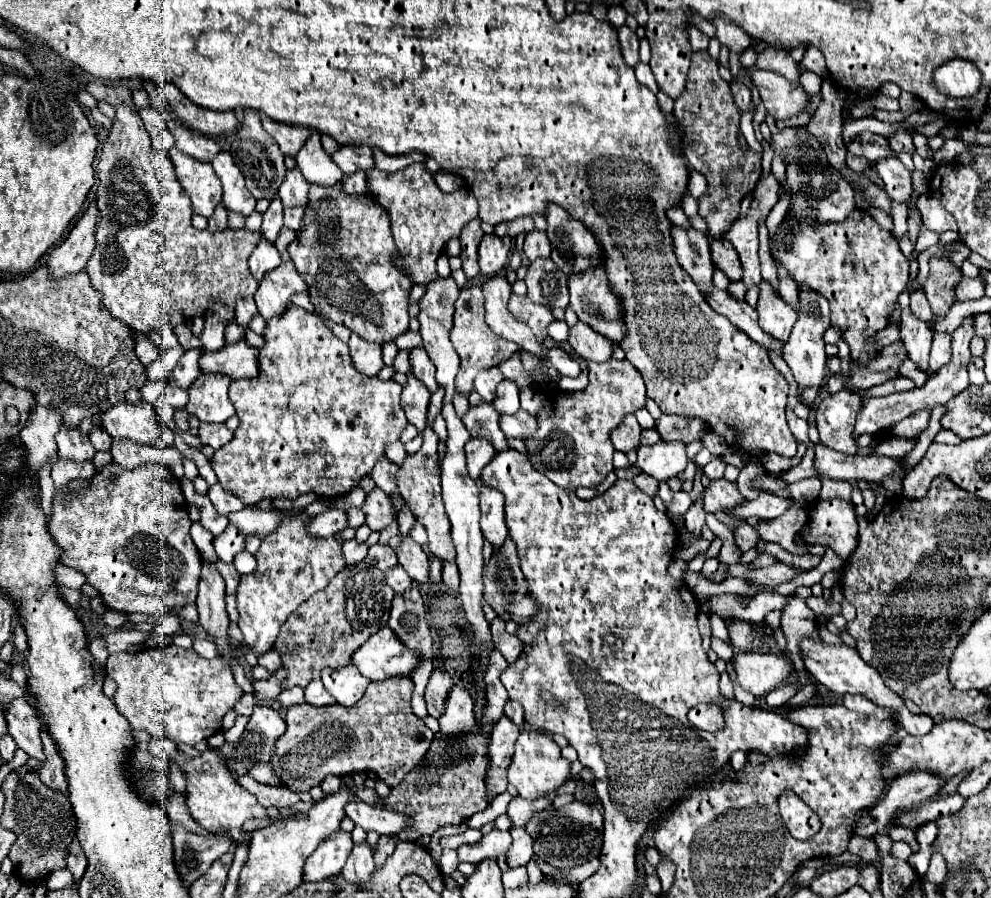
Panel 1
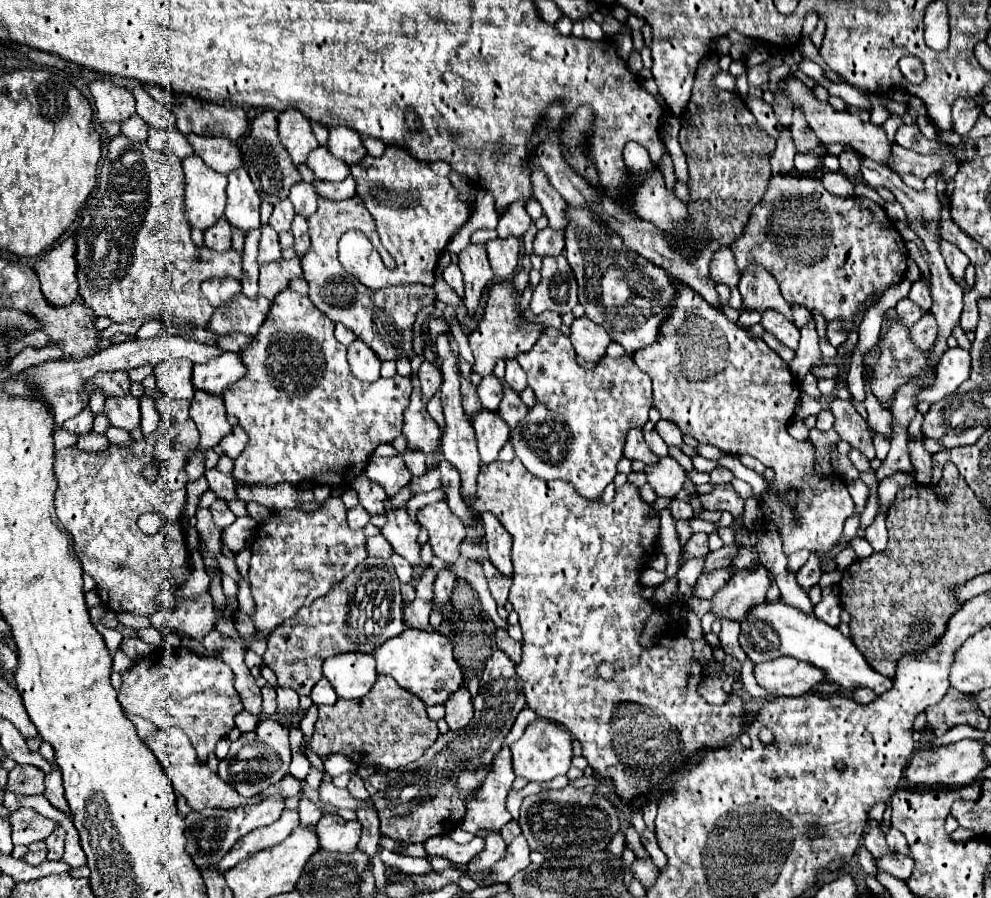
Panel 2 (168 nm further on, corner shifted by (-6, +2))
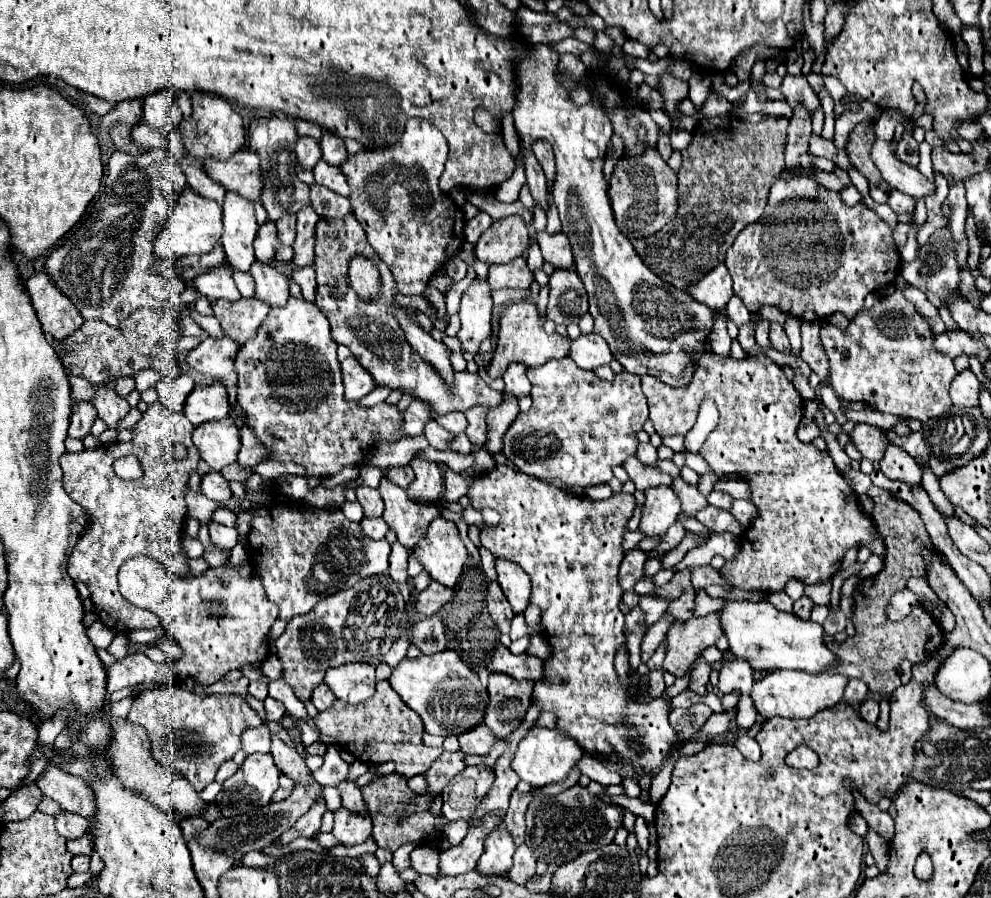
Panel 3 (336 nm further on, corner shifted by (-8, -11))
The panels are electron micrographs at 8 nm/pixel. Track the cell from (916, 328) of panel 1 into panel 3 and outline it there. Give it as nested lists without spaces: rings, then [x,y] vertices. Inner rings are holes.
[[[937,230],[925,246],[921,246],[913,262],[903,264],[901,276],[921,292],[937,294],[939,300],[959,284],[959,266],[955,264],[955,250],[951,232]]]

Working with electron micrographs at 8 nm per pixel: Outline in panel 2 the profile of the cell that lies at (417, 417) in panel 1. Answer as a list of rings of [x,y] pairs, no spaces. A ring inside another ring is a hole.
[[[415,387],[409,399],[409,407],[405,409],[405,423],[403,423],[403,437],[407,441],[409,451],[421,451],[421,453],[433,453],[439,449],[441,429],[433,421],[433,417],[427,413],[423,401],[421,401],[421,389]]]

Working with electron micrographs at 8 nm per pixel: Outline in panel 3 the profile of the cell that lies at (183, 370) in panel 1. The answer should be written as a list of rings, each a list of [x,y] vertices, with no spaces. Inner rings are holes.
[[[165,376],[155,388],[163,406],[167,406],[173,412],[183,412],[185,400],[193,390],[193,386],[195,382],[189,376],[177,376],[177,378]]]

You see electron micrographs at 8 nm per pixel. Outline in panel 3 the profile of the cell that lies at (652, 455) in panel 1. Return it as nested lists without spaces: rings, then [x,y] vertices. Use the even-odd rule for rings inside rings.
[[[653,486],[645,492],[645,508],[639,530],[645,536],[665,534],[681,512],[681,500],[671,486]]]

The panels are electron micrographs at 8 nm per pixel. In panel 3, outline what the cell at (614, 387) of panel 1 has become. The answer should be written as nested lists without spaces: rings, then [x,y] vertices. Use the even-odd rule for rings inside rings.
[[[563,356],[527,368],[527,378],[533,384],[533,406],[519,414],[505,434],[503,454],[507,460],[529,476],[559,480],[569,488],[607,484],[613,478],[613,466],[637,452],[637,430],[643,430],[649,418],[639,376],[623,370],[615,374],[613,382],[605,382]]]

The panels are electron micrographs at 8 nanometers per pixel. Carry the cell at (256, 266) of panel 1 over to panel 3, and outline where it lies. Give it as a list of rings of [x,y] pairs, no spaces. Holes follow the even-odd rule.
[[[267,220],[263,226],[259,226],[259,232],[255,236],[255,258],[261,264],[271,264],[275,260],[275,248],[279,240],[275,236],[275,224]]]

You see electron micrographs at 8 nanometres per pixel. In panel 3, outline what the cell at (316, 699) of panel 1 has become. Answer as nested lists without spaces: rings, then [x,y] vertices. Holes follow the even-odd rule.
[[[323,682],[323,684],[319,684],[319,688],[315,688],[311,700],[313,700],[313,706],[315,706],[319,712],[325,712],[325,710],[329,710],[329,708],[333,706],[335,696],[333,696],[333,692],[327,688],[327,684]]]

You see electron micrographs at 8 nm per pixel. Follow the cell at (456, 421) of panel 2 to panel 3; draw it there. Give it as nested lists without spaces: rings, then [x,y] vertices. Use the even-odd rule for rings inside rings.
[[[429,422],[423,434],[425,434],[425,438],[427,438],[429,446],[431,446],[431,448],[435,448],[435,450],[447,450],[447,448],[449,448],[449,444],[453,442],[453,438],[455,438],[449,430],[441,428],[441,426],[439,426],[439,424],[435,424],[435,422]]]

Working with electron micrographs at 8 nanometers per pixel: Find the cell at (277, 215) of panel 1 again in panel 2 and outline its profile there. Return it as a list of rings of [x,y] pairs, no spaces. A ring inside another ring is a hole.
[[[285,199],[285,201],[281,201],[281,203],[275,205],[273,215],[271,215],[271,219],[269,219],[269,225],[271,225],[277,233],[283,233],[283,231],[289,231],[289,229],[291,229],[293,217],[295,217],[293,205],[291,205],[289,199]]]

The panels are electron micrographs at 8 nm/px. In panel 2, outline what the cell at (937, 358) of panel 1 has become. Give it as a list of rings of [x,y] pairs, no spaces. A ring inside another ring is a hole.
[[[961,347],[947,349],[943,353],[943,357],[939,359],[935,385],[927,387],[923,393],[919,393],[917,395],[918,402],[929,401],[929,403],[935,403],[935,401],[943,399],[945,395],[959,389],[959,385],[969,379],[969,373],[971,373],[969,351],[961,349]]]

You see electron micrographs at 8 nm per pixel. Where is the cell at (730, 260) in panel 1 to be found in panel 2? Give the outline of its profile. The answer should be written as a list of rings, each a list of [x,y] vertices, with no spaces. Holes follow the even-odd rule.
[[[721,247],[711,261],[711,269],[709,269],[709,279],[713,283],[723,283],[727,287],[737,287],[739,283],[739,275],[737,275],[737,267],[733,261],[733,251],[729,247]]]

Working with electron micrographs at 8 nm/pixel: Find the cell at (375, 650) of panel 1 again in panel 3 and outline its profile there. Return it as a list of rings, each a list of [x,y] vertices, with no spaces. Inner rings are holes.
[[[453,650],[435,654],[421,654],[417,658],[403,658],[389,676],[391,688],[401,700],[415,710],[425,726],[425,732],[437,736],[463,734],[467,728],[483,722],[483,708],[487,706],[487,690],[481,686],[477,674]]]

